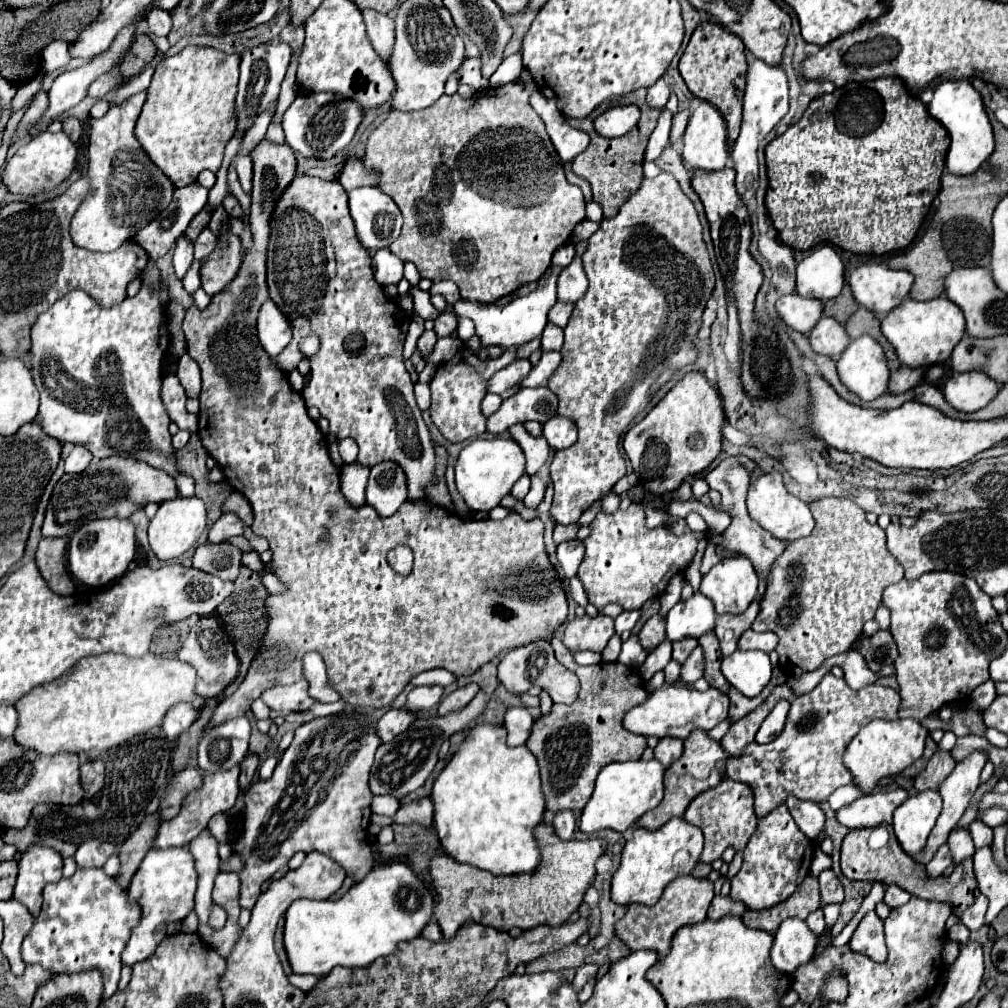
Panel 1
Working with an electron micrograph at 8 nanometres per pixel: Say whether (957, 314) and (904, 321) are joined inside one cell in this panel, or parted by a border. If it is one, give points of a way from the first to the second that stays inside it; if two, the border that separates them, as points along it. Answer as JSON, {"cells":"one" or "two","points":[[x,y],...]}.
{"cells":"one","points":[[910,324]]}

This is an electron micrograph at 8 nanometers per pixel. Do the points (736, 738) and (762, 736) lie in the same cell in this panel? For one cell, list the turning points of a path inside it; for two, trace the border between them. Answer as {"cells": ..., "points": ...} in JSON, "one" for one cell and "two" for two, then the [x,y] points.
{"cells":"two","points":[[755,742],[755,737],[759,727],[761,727],[761,723],[767,718],[773,707],[782,700],[789,701],[790,704]]}

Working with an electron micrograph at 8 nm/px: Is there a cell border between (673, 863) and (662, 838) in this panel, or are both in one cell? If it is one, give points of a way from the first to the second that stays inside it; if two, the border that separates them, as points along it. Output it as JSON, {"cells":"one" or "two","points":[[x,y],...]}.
{"cells":"one","points":[[672,863],[666,857]]}

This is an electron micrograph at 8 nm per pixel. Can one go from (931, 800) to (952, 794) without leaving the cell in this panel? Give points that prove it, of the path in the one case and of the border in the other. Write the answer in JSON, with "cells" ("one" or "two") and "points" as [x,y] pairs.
{"cells":"two","points":[[914,857],[917,857],[922,852],[941,814],[942,797],[939,795],[938,790]]}

